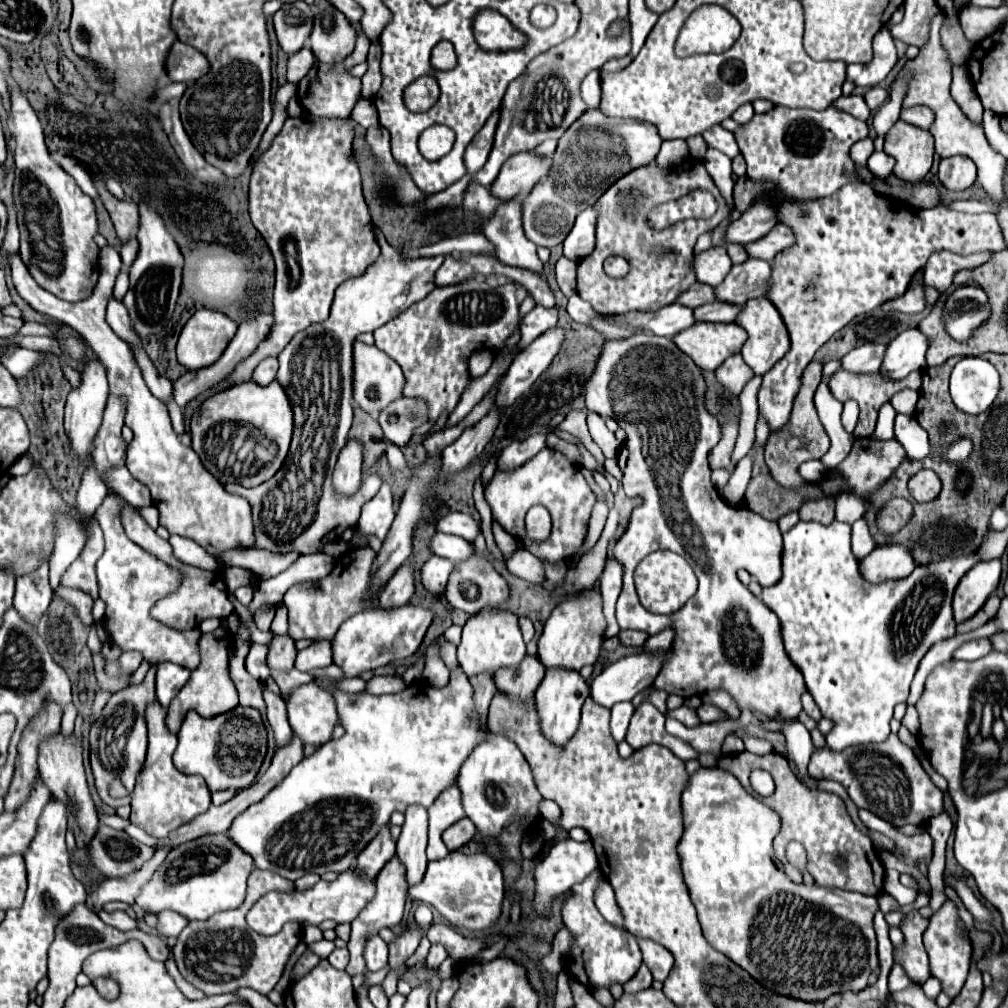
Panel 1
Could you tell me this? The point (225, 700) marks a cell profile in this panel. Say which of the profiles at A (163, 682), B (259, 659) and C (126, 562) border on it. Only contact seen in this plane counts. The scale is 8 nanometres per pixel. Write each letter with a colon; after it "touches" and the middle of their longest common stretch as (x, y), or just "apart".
A: touches (180, 690)
B: apart
C: touches (199, 653)

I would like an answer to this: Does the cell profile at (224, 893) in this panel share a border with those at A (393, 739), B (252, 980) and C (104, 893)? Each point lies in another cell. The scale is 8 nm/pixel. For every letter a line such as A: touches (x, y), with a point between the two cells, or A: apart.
A: touches (242, 849)
B: touches (232, 908)
C: touches (152, 876)

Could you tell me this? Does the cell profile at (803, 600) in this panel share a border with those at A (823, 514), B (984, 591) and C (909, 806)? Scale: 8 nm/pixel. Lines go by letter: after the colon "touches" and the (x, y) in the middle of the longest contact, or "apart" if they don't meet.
A: touches (817, 521)
B: touches (957, 587)
C: touches (857, 745)

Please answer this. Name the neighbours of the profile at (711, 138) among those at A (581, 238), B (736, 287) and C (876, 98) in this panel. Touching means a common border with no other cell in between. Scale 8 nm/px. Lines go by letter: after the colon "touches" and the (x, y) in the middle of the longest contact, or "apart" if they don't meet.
A: apart
B: apart
C: apart

